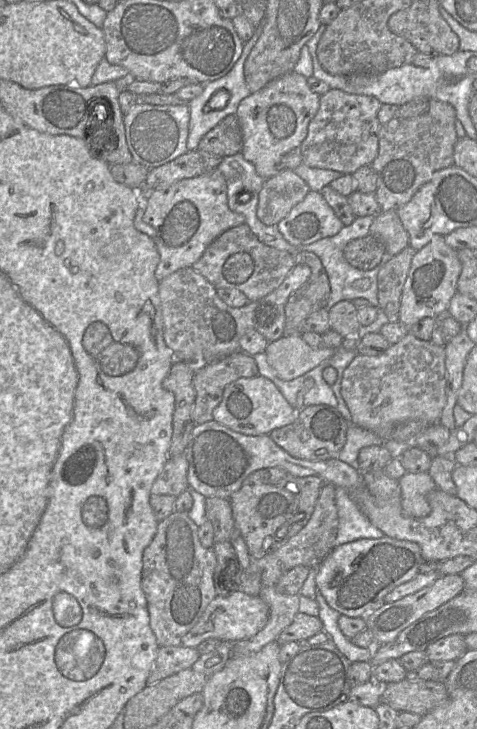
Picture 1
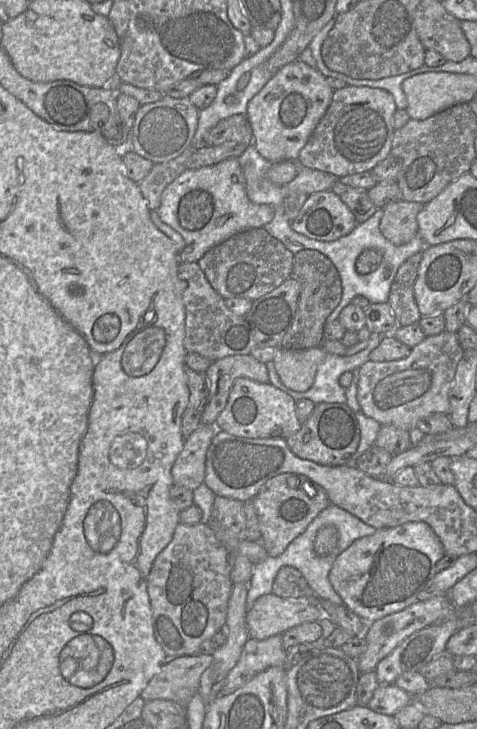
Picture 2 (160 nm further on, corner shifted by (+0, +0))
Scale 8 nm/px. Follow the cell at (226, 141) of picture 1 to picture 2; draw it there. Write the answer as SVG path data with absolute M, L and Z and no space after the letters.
M232 115L219 121L204 138L204 145L207 146L218 146L226 142L246 145L253 143L252 128L246 115Z

